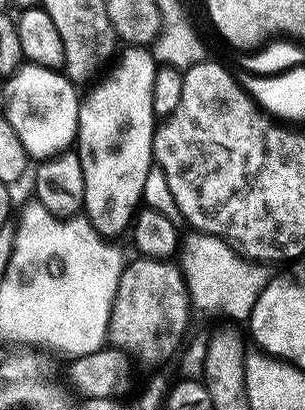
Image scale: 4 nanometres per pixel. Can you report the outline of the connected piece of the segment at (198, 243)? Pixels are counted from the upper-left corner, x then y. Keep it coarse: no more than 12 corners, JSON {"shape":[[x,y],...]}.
{"shape":[[214,236],[185,237],[202,280],[186,285],[197,311],[249,321],[270,280],[265,263]]}

